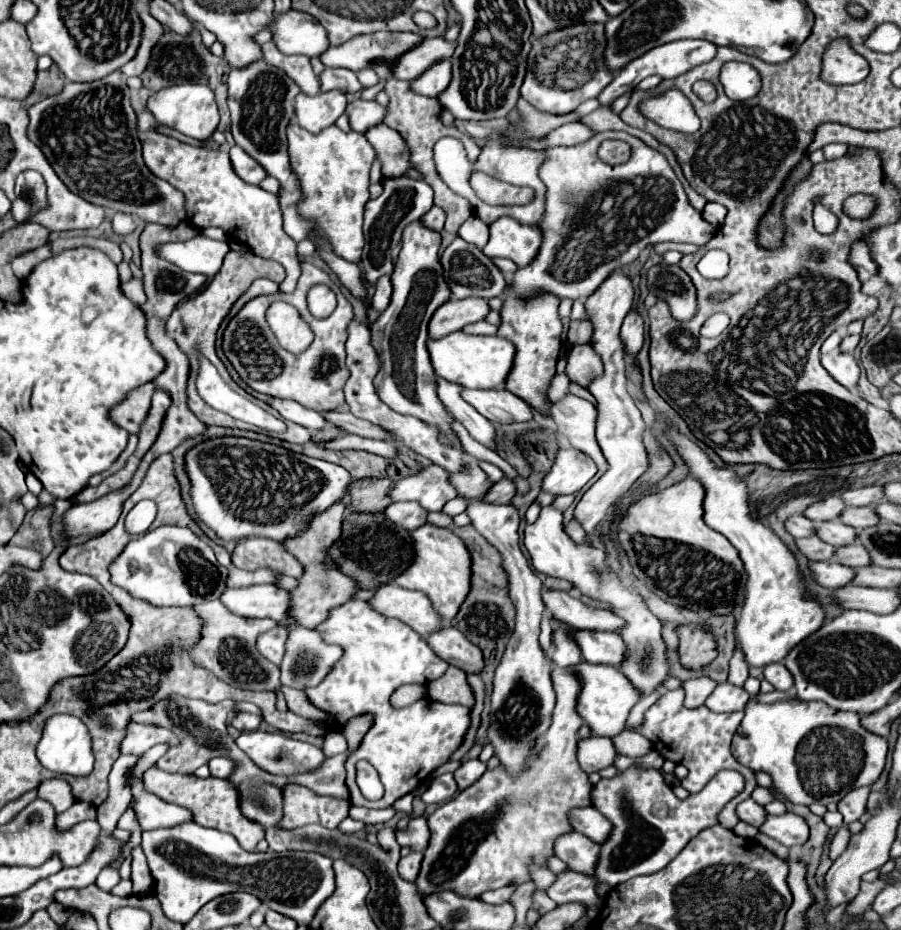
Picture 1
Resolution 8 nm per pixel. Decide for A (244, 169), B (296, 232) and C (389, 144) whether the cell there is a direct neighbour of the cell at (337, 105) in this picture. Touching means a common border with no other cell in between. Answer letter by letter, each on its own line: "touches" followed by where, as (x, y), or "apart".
A: apart
B: touches (294, 107)
C: apart

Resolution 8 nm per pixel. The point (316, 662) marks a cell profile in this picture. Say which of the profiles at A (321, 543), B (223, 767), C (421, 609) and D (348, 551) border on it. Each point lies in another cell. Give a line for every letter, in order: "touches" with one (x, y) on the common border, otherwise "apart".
A: touches (300, 626)
B: apart
C: apart
D: apart

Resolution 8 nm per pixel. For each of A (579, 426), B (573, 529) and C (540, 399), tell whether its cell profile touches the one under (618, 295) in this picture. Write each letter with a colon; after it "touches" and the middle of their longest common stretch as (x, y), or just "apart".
A: touches (603, 455)
B: touches (583, 529)
C: apart

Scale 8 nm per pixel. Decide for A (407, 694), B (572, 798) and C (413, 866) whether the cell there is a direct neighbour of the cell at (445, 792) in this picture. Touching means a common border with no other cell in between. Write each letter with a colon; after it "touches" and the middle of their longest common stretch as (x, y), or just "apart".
A: apart
B: touches (449, 800)
C: apart

